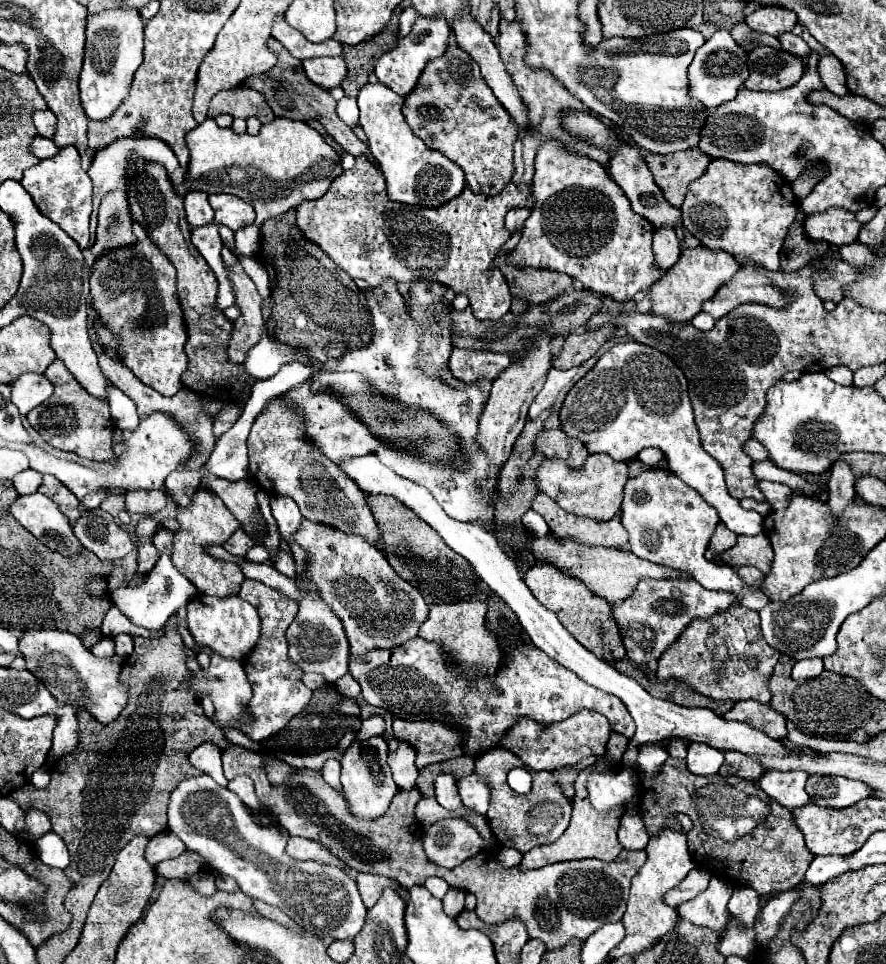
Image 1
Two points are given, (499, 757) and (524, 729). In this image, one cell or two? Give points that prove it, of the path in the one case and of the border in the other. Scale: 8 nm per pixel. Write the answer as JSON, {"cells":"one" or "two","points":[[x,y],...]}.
{"cells":"two","points":[[499,745],[513,752],[515,756],[518,756],[526,764],[526,767]]}

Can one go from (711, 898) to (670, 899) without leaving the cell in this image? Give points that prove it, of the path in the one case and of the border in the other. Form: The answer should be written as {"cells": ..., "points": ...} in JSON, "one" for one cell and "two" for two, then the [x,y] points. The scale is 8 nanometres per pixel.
{"cells":"two","points":[[676,908],[679,904],[687,903],[687,900],[691,900],[691,898],[695,898],[695,896],[704,892],[709,887],[710,877],[712,876]]}

